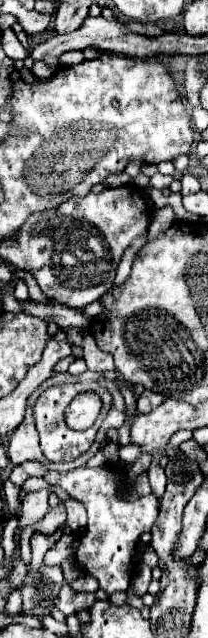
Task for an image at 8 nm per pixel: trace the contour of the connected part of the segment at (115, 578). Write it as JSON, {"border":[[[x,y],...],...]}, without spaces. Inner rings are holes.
{"border":[[[107,380],[107,389],[111,391],[113,396],[113,406],[107,414],[105,426],[103,430],[98,431],[99,438],[94,441],[87,454],[83,454],[81,458],[77,458],[75,462],[69,464],[53,464],[53,470],[47,470],[47,474],[43,476],[43,480],[51,486],[59,486],[63,488],[73,500],[79,500],[89,514],[89,524],[85,528],[85,532],[79,538],[79,546],[75,552],[75,560],[77,564],[87,570],[91,576],[97,578],[99,588],[103,588],[107,594],[115,594],[115,592],[127,592],[129,584],[131,584],[131,574],[135,568],[135,552],[137,552],[137,542],[139,536],[143,532],[149,532],[153,522],[157,520],[157,512],[159,512],[159,498],[155,494],[149,496],[139,496],[137,500],[125,500],[123,498],[123,484],[119,480],[119,476],[123,476],[123,472],[119,468],[109,468],[109,466],[99,466],[99,468],[77,468],[83,464],[83,460],[89,460],[100,447],[100,438],[102,438],[107,428],[117,428],[111,426],[113,418],[119,418],[119,426],[125,420],[125,400],[117,390],[117,383],[115,381]],[[75,468],[75,470],[73,470]],[[71,470],[71,472],[67,472]],[[65,472],[65,474],[61,474]]]}

